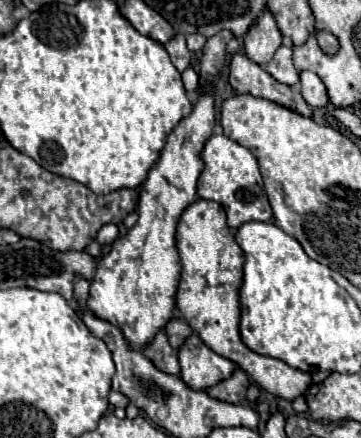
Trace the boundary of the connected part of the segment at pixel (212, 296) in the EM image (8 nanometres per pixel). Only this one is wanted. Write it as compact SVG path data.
M196 200L180 216L176 246L180 252L182 276L176 294L176 308L190 324L192 330L210 346L218 350L224 358L236 362L250 378L254 378L264 390L274 396L294 400L306 394L312 378L308 372L290 368L282 360L270 356L258 356L240 340L238 322L240 322L240 286L242 286L242 264L244 252L234 240L234 232L226 224L226 212L218 202Z

